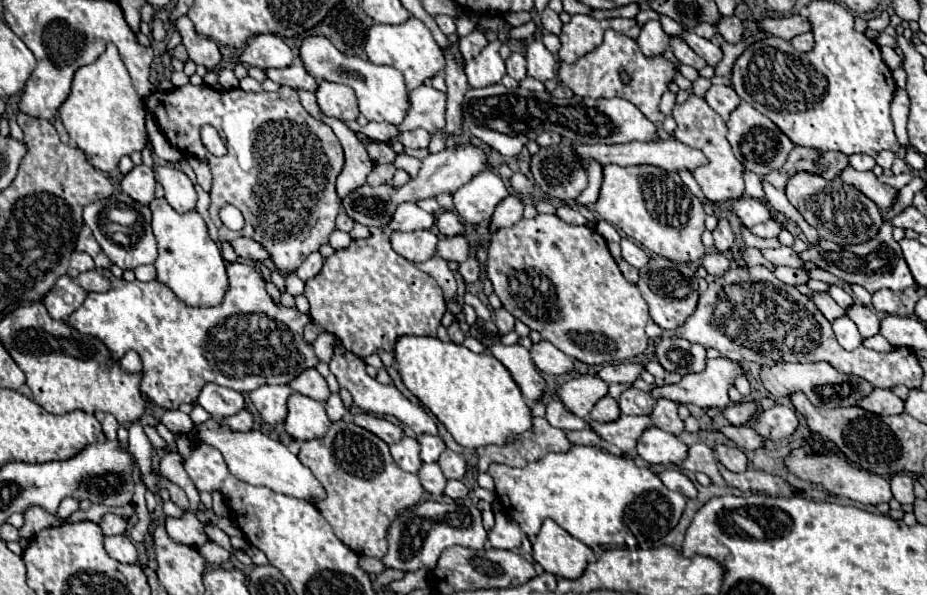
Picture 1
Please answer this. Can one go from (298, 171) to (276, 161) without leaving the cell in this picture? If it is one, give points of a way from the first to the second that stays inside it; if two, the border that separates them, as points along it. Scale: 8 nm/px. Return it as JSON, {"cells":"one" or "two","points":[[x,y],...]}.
{"cells":"one","points":[[287,170]]}

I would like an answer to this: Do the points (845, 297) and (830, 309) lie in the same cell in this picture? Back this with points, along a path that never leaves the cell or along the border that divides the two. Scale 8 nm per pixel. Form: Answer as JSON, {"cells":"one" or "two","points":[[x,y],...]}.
{"cells":"two","points":[[828,291],[829,296],[841,308],[845,309]]}

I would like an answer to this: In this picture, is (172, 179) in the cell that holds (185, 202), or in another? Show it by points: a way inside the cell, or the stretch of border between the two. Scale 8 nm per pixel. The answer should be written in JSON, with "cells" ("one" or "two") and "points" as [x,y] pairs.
{"cells":"one","points":[[176,191]]}

